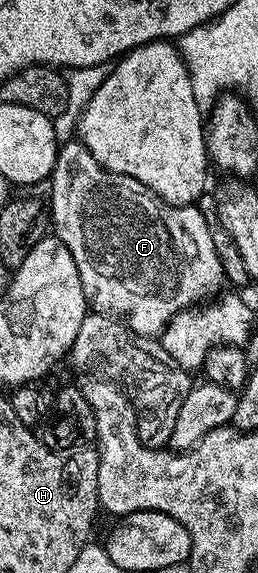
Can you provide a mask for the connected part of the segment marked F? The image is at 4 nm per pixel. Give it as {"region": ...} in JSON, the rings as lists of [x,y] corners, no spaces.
{"region":[[[79,139],[59,146],[51,185],[50,225],[54,236],[70,247],[70,255],[80,255],[78,275],[82,275],[82,291],[91,312],[104,313],[104,297],[112,297],[116,317],[119,313],[132,313],[132,321],[136,321],[144,313],[148,333],[156,335],[176,313],[193,306],[206,293],[221,288],[220,281],[222,285],[225,280],[222,263],[218,251],[214,251],[210,227],[196,205],[166,203],[150,187],[138,183],[138,179],[102,167]]]}

